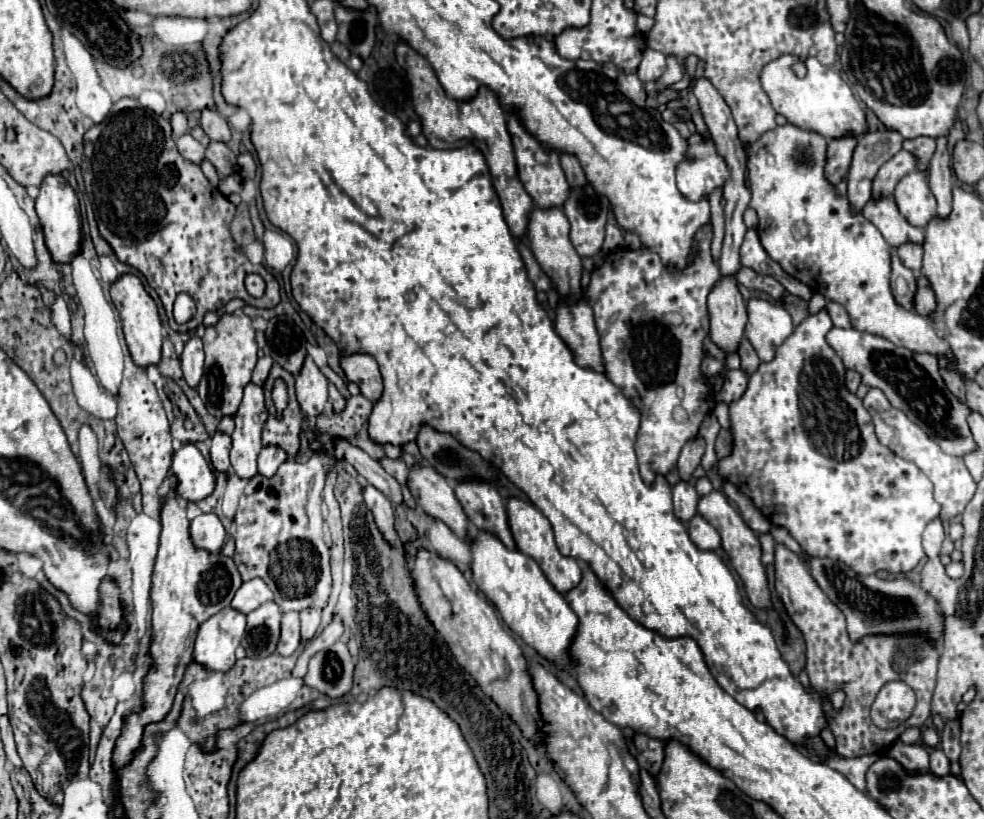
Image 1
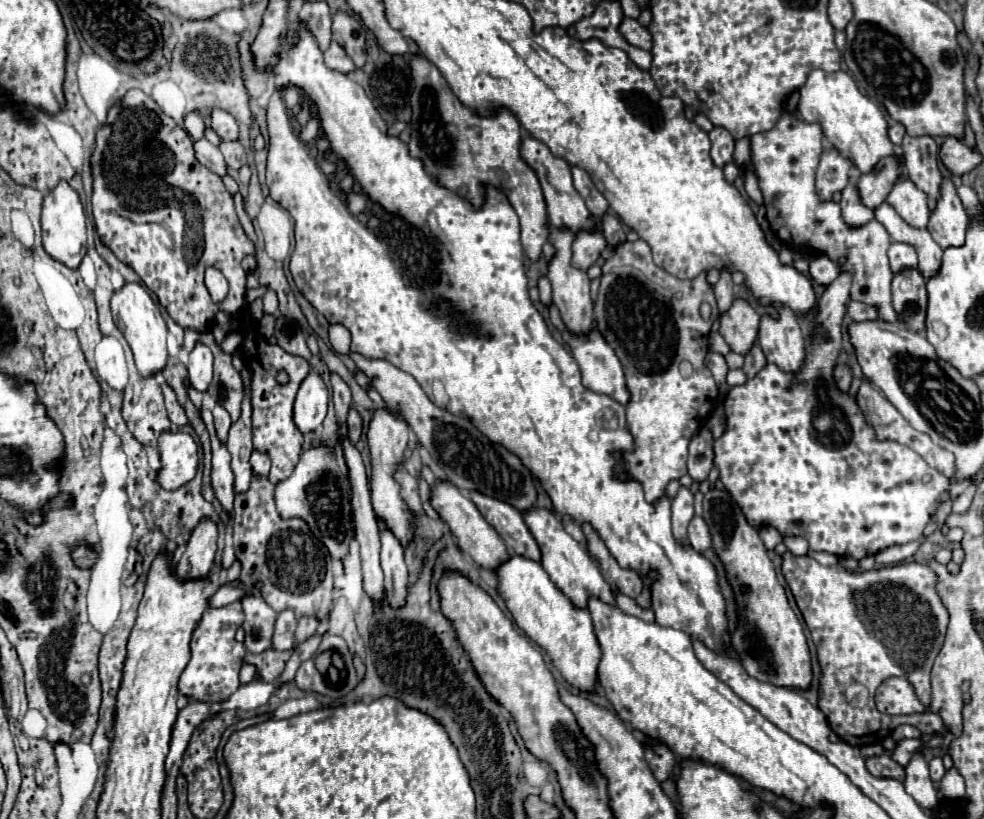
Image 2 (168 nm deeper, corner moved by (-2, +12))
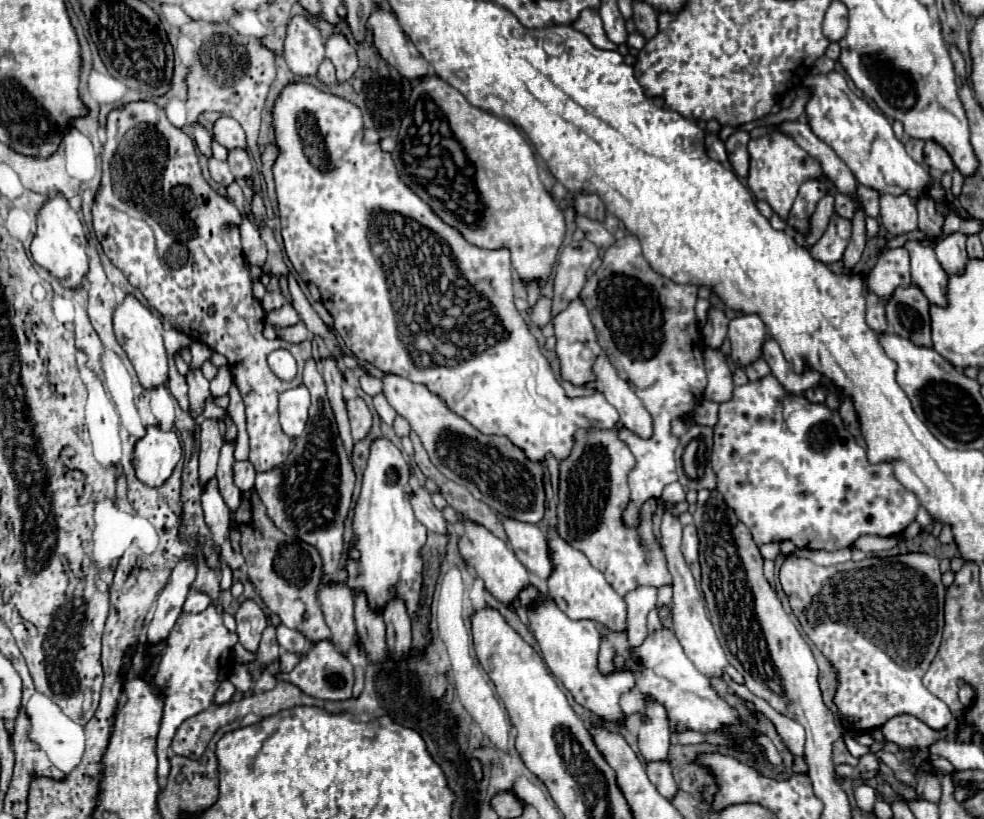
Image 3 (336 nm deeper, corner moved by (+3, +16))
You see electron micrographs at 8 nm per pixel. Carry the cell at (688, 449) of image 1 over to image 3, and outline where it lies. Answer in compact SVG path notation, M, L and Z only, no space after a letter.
M673 482L669 484L665 490L663 490L663 496L661 496L665 502L683 502L685 500L685 492L681 488L679 482Z

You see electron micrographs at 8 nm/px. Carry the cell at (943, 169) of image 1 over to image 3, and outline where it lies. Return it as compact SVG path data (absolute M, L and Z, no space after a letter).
M953 232L945 238L941 238L935 244L935 254L939 264L947 274L951 272L963 272L963 264L967 262L967 252L965 252L965 234Z

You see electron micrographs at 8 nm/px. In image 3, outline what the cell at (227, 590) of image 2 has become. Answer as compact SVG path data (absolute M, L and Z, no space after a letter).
M189 592L183 610L185 612L203 612L211 602L213 600L207 594L203 594L203 592Z

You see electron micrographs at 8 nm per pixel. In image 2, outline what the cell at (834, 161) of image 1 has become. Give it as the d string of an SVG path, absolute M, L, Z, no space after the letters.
M826 146L816 170L816 192L820 200L830 200L834 192L842 192L848 184L848 170L852 162L836 148Z

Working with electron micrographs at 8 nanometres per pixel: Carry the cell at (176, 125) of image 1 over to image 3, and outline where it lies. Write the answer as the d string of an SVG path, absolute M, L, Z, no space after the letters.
M199 122L193 124L193 138L195 138L195 144L197 144L199 152L205 154L205 156L211 156L211 138L213 136L203 124L199 124Z

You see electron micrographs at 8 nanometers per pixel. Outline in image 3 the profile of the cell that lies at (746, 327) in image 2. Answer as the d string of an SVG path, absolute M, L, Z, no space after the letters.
M739 314L729 322L727 338L731 342L731 360L745 368L761 356L761 344L767 336L765 324L755 314Z

